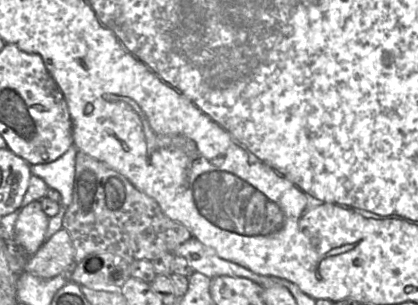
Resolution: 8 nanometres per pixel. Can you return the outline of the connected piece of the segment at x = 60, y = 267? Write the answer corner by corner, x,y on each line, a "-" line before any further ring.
64,228
47,239
40,249
28,257
25,271
43,279
69,274
74,265
74,246

